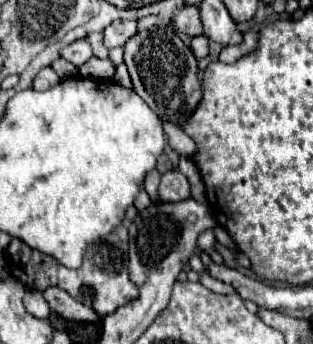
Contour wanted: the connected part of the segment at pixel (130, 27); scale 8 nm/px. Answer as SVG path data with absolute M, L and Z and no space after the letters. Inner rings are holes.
M115 20L113 24L109 24L109 28L105 28L105 32L103 32L103 36L105 36L103 44L105 44L105 48L125 46L125 42L131 36L135 36L135 34L137 34L137 24L135 22L131 22L131 20L127 20L127 22Z

